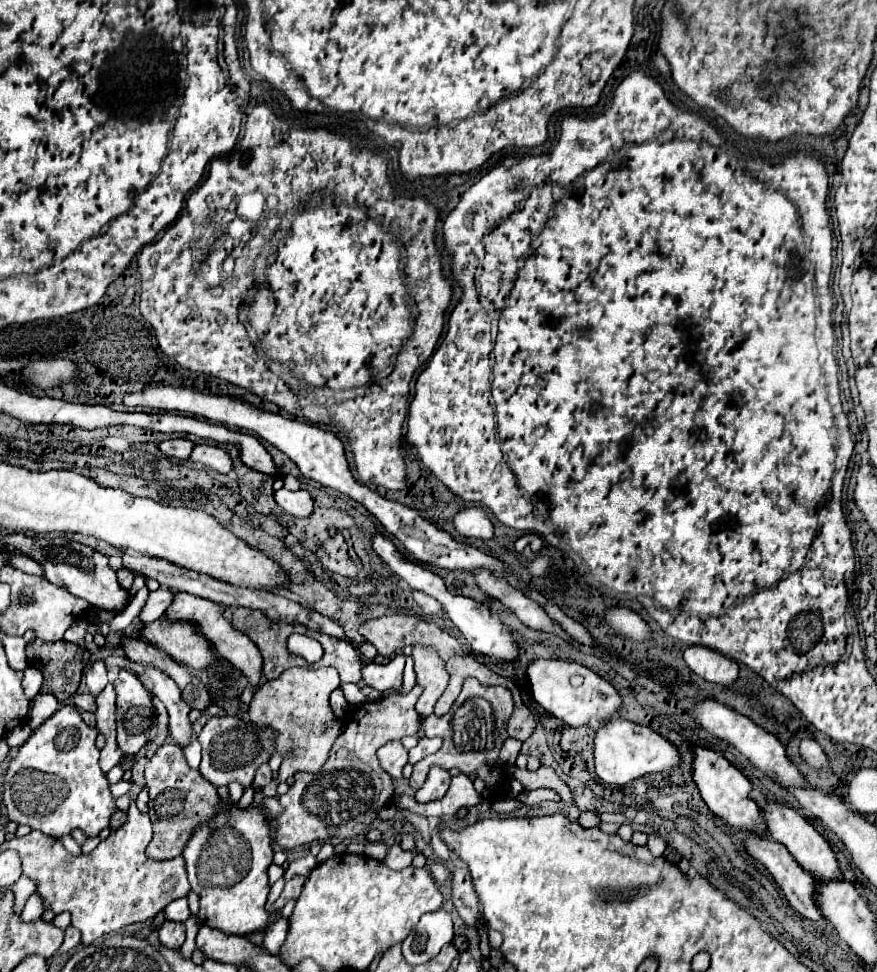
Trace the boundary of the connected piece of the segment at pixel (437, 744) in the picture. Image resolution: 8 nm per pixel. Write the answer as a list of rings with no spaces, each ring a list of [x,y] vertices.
[[[421,738],[419,744],[415,748],[409,750],[409,764],[417,764],[421,758],[425,758],[427,754],[433,754],[441,748],[441,740],[439,738]]]

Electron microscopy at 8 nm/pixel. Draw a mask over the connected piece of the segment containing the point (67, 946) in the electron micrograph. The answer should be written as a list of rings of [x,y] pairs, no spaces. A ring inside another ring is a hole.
[[[69,926],[69,928],[65,930],[65,940],[63,940],[63,944],[61,944],[59,952],[69,952],[69,950],[73,950],[73,948],[79,944],[79,940],[81,940],[79,930],[77,930],[77,928],[73,928],[73,926]]]

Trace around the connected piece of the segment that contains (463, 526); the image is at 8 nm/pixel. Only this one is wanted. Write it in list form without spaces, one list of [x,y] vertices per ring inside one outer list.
[[[469,506],[469,508],[459,510],[453,516],[453,526],[457,534],[465,538],[481,538],[481,540],[493,538],[493,524],[487,512],[479,506]]]

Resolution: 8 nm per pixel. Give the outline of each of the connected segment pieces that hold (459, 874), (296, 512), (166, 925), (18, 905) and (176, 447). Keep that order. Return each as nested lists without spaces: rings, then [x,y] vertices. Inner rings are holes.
[[[457,866],[453,870],[453,878],[451,878],[451,886],[453,886],[453,904],[459,912],[459,916],[465,920],[467,926],[477,928],[479,920],[481,920],[481,912],[479,912],[479,898],[475,894],[473,882],[471,882],[471,874],[467,866]]]
[[[281,488],[275,492],[275,500],[285,512],[289,512],[291,516],[297,516],[297,518],[309,518],[315,510],[315,500],[307,490],[291,492],[287,488]]]
[[[163,922],[159,928],[159,942],[167,948],[181,948],[185,942],[185,924],[183,922]]]
[[[22,875],[12,886],[12,891],[15,895],[15,912],[19,913],[22,911],[25,903],[29,899],[29,897],[36,891],[37,886],[33,880],[27,878],[25,875]]]
[[[179,438],[179,440],[165,440],[165,442],[161,442],[161,444],[159,444],[159,450],[161,450],[163,454],[171,456],[171,458],[187,460],[189,454],[191,454],[191,450],[193,450],[193,446],[195,446],[195,444],[193,444],[191,440]]]

